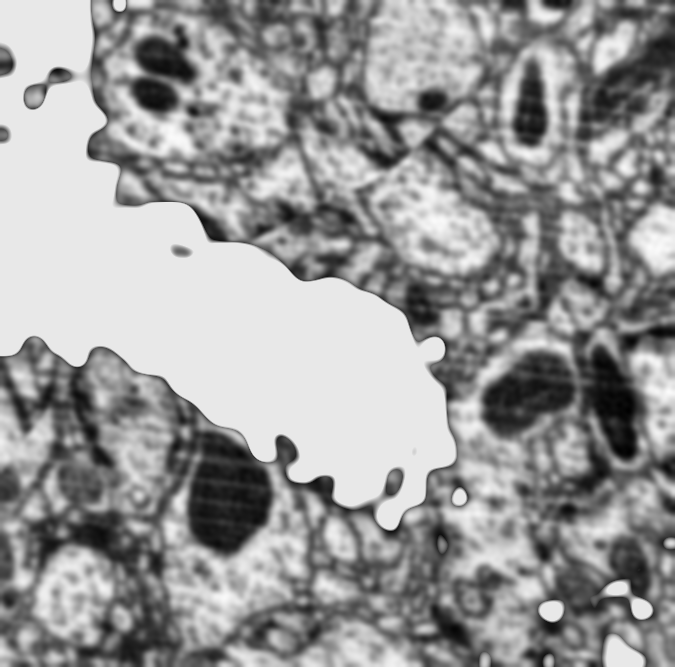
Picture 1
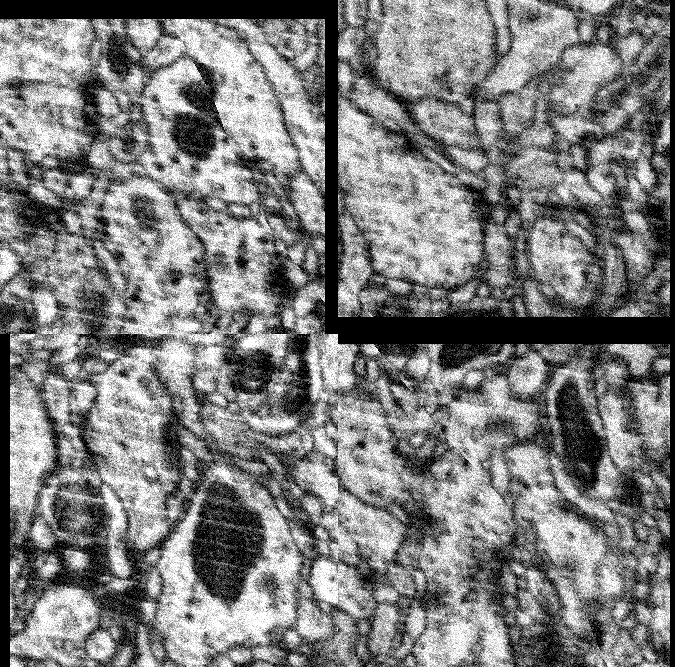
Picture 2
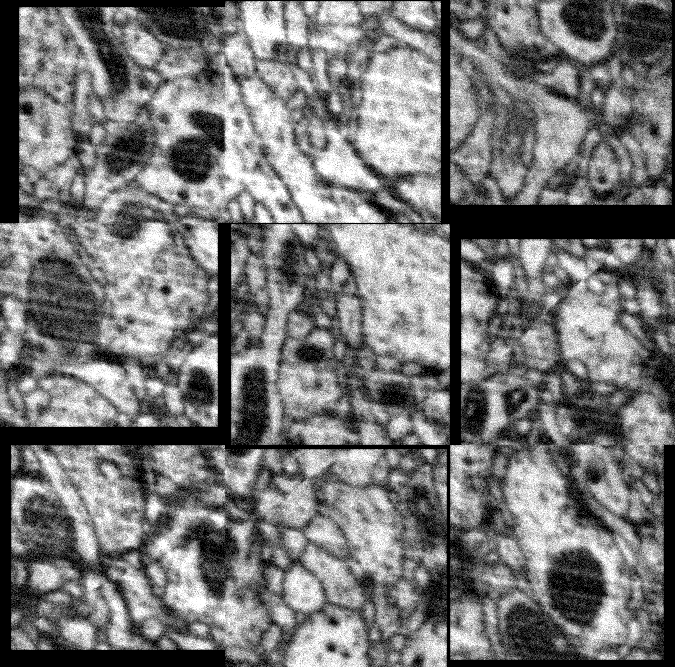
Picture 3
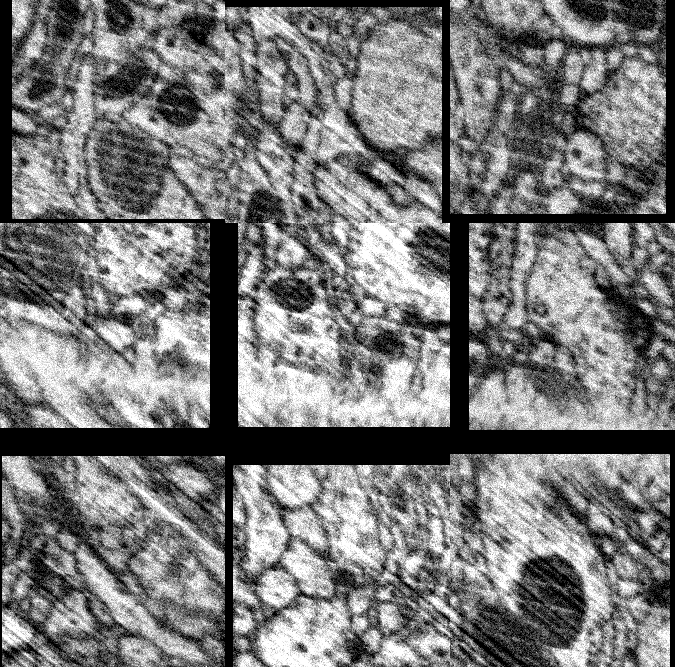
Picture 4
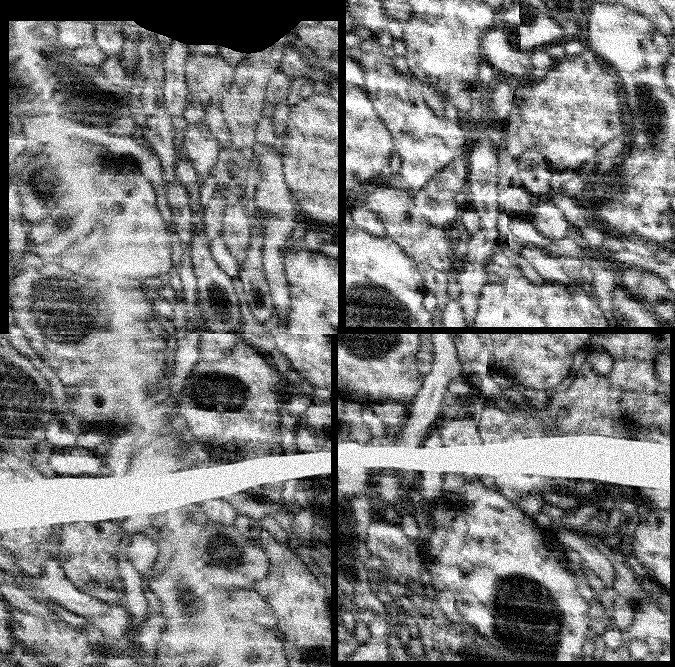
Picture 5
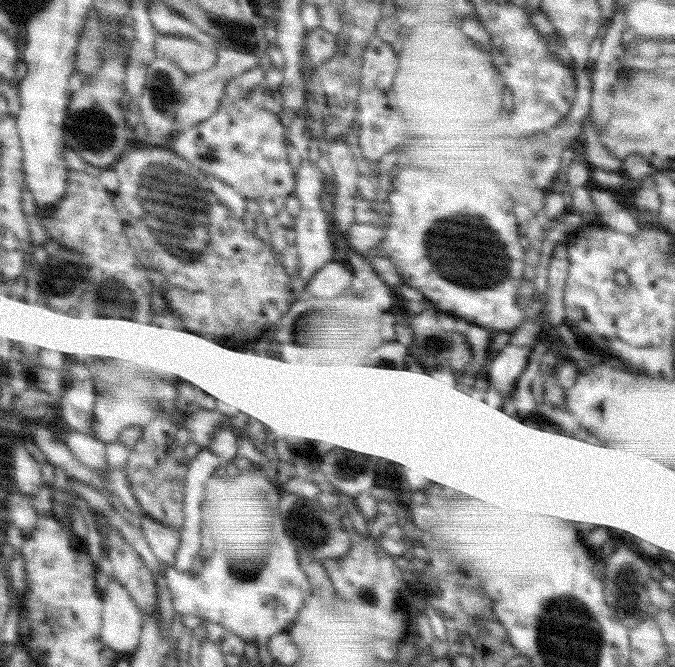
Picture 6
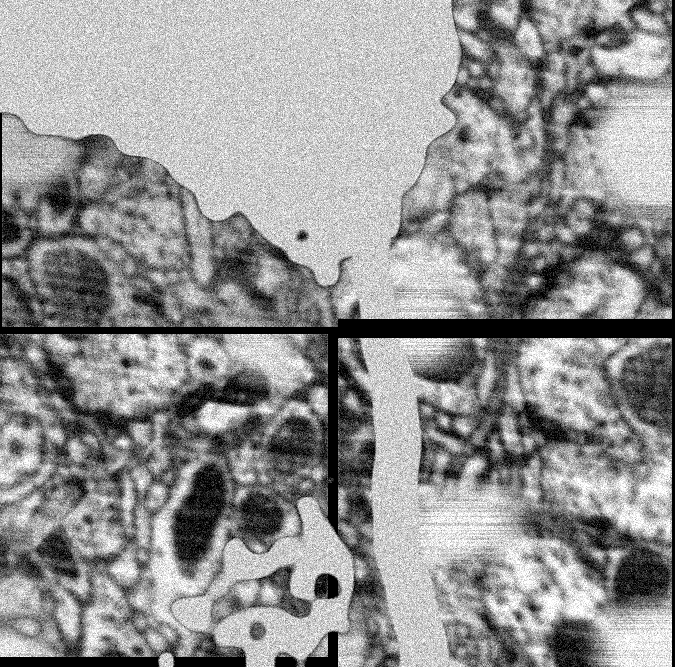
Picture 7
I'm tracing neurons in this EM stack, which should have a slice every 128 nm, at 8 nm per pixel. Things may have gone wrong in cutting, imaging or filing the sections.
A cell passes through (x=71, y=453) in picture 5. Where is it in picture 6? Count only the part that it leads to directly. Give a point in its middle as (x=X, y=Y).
(x=120, y=407)

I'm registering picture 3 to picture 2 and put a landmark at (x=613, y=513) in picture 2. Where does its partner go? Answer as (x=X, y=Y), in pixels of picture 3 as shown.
(x=623, y=533)

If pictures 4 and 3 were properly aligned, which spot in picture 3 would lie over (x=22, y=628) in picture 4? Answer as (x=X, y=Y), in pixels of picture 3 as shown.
(x=66, y=632)

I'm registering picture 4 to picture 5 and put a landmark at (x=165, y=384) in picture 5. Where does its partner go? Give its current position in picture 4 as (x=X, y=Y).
(x=205, y=274)

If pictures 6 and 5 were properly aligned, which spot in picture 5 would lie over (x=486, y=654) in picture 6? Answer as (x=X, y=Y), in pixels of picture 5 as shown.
(x=448, y=646)

